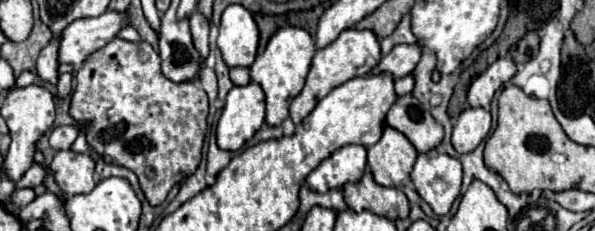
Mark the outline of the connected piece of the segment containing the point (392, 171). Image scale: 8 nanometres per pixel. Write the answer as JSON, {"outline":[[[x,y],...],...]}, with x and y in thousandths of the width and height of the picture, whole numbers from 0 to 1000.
{"outline":[[[650,545],[640,606],[617,649],[624,684],[624,745],[634,797],[681,814],[691,771],[691,727],[701,693],[701,649],[671,563]]]}

